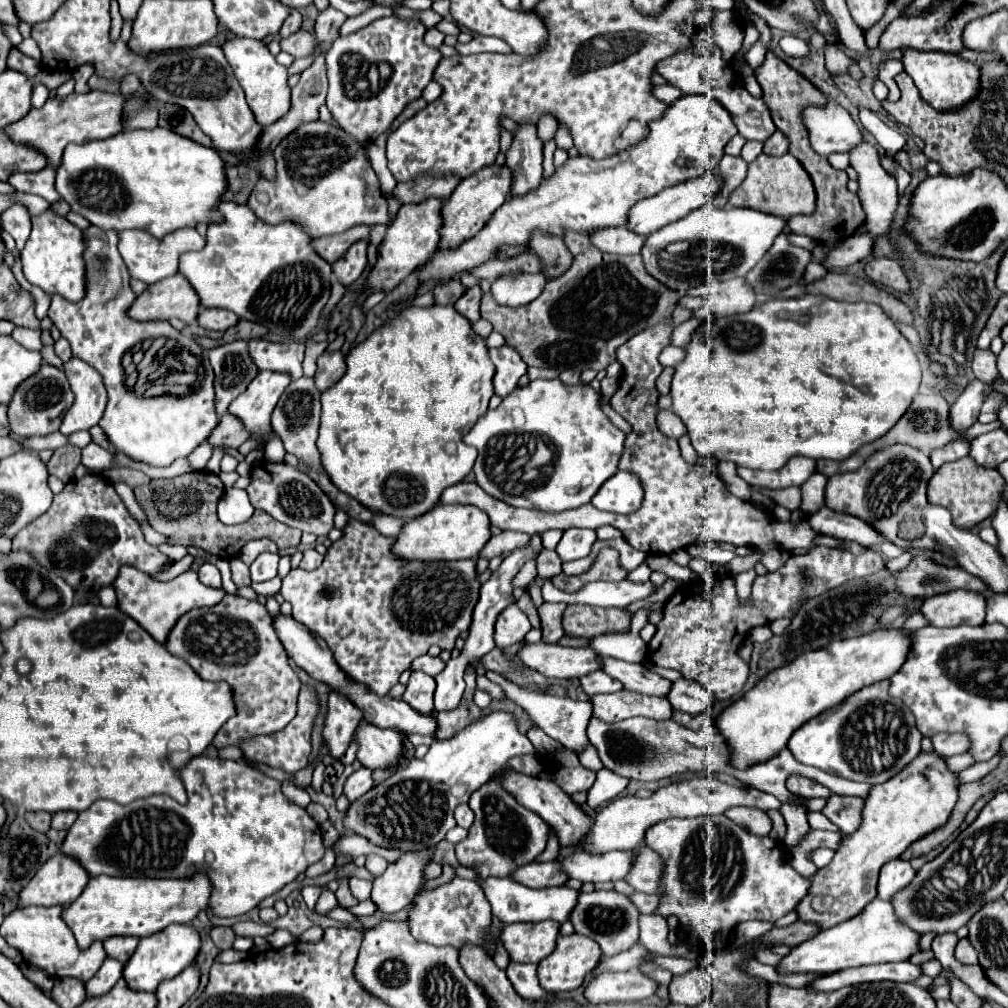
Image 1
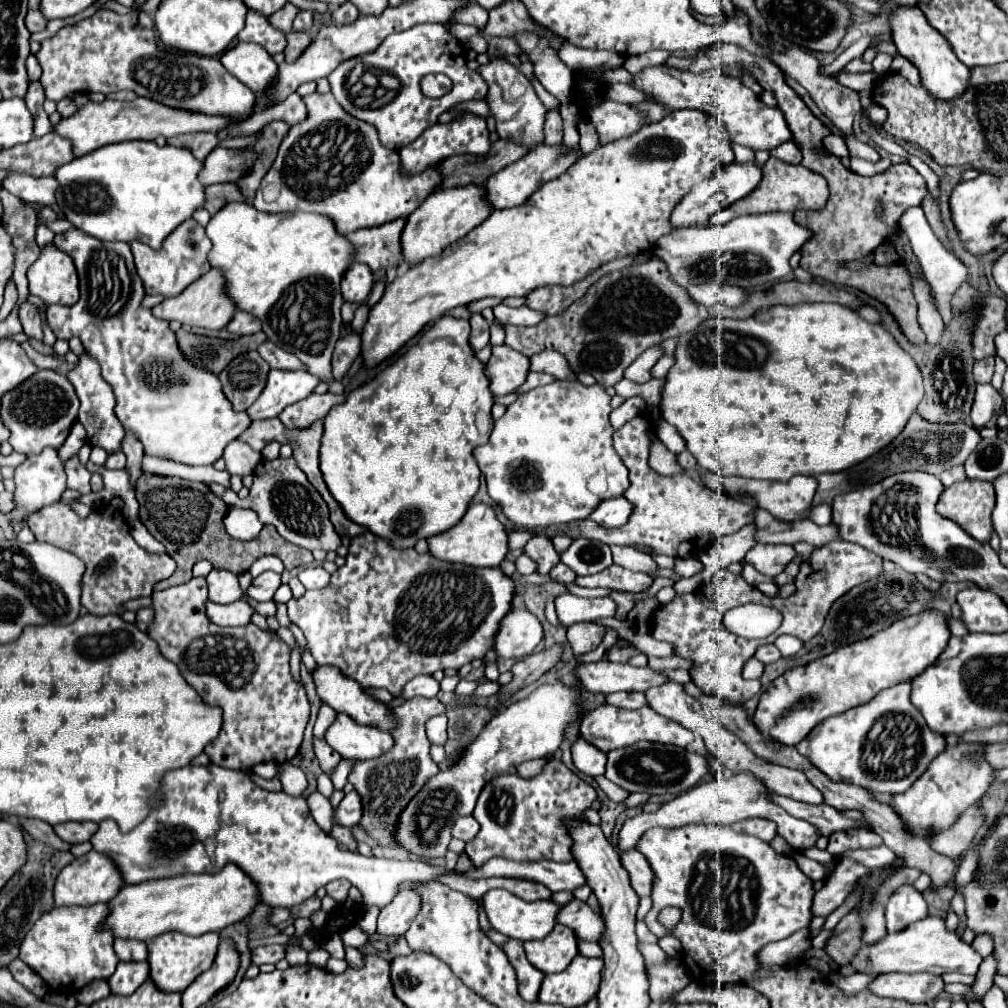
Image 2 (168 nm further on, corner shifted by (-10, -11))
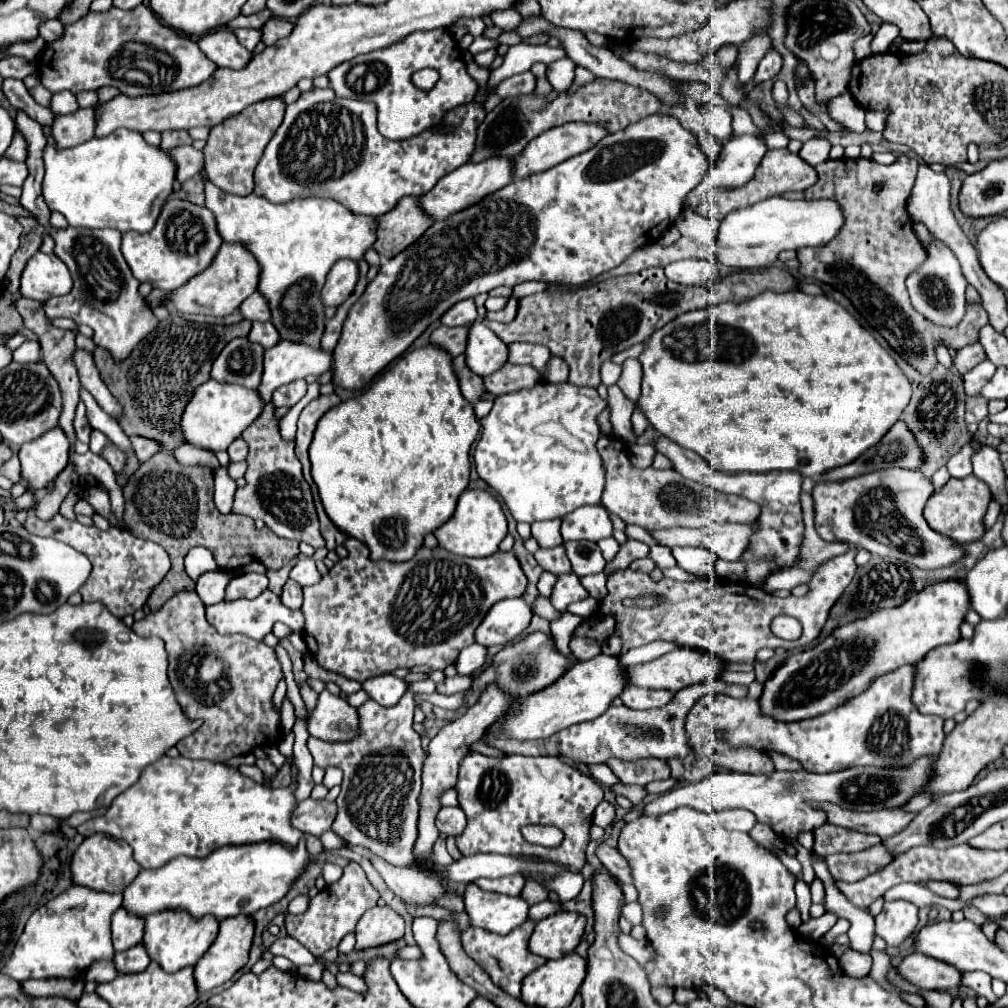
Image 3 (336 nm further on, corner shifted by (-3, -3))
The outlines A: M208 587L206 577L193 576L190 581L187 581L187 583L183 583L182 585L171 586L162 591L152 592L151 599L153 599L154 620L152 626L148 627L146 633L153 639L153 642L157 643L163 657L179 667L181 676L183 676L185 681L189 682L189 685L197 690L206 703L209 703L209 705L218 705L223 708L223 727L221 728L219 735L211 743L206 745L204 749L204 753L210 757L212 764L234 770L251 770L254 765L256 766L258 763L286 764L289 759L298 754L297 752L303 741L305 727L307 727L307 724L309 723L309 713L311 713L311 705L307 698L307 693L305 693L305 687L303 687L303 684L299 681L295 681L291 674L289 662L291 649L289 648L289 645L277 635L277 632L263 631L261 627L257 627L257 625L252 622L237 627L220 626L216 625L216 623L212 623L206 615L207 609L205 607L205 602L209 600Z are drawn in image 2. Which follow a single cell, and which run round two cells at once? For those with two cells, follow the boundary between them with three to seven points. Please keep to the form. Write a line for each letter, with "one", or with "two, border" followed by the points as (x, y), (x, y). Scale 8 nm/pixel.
A: one

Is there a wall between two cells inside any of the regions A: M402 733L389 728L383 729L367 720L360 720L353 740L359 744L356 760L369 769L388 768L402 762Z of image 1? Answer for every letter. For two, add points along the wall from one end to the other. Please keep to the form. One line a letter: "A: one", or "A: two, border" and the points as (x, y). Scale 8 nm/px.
A: one

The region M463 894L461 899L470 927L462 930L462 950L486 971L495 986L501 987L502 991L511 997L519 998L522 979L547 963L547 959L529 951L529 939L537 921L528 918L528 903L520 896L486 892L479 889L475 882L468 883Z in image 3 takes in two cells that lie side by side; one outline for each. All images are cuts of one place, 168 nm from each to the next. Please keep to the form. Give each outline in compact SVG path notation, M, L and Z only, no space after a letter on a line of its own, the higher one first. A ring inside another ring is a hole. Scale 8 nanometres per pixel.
M475 882L468 883L463 894L461 899L470 927L508 935L528 919L528 903L520 896L486 892L479 889Z
M528 918L523 925L519 925L508 935L497 935L480 928L467 927L461 933L462 950L470 959L478 963L483 971L486 971L495 986L501 987L502 991L511 997L519 998L522 979L547 963L547 959L529 951L529 939L534 932L536 923L537 921L534 919Z

